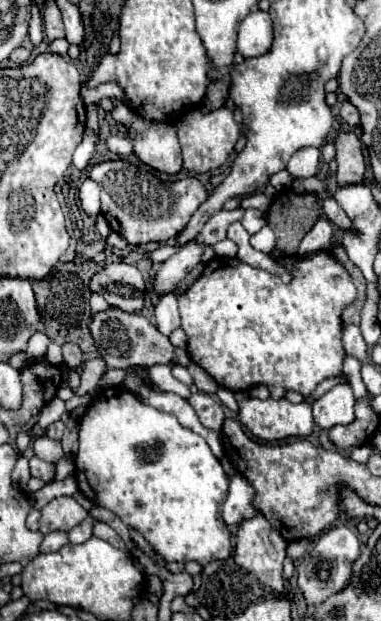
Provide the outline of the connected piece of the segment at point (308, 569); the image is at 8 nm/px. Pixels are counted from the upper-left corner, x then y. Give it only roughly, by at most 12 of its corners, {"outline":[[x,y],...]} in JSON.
{"outline":[[347,527],[325,531],[297,565],[309,605],[341,591],[359,557]]}

